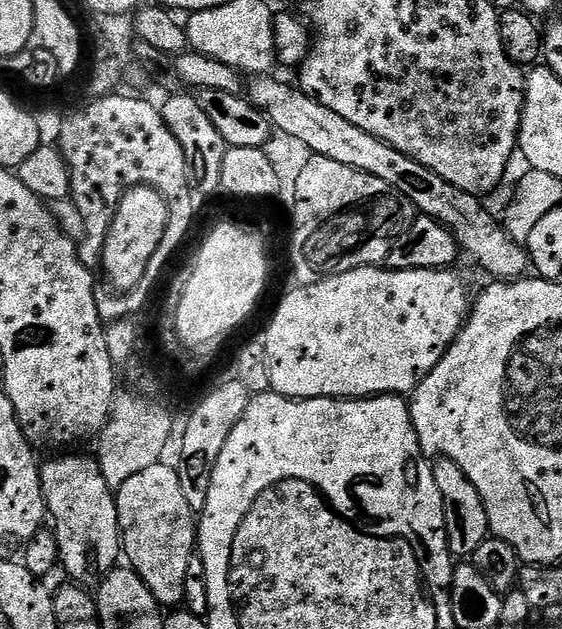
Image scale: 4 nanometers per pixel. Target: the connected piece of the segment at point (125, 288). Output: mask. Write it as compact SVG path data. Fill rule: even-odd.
M139 186L128 189L119 201L118 211L107 232L101 269L116 292L126 293L140 283L145 269L157 251L168 223L168 207L162 195L153 188Z

